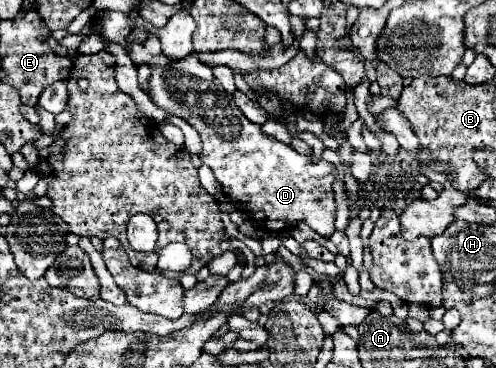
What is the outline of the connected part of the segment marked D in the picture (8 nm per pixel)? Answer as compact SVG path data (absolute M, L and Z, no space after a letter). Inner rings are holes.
M154 34L144 44L130 44L128 50L134 64L150 64L152 68L148 80L152 102L192 124L204 144L200 160L212 168L224 196L238 202L242 210L252 212L250 220L258 230L280 232L306 222L322 238L334 234L334 164L326 160L314 162L310 156L298 154L292 146L266 136L258 124L248 122L234 104L232 94L224 92L216 80L202 80L210 72L206 74L204 64L194 58L196 54L168 64L168 58L160 50L160 40Z

